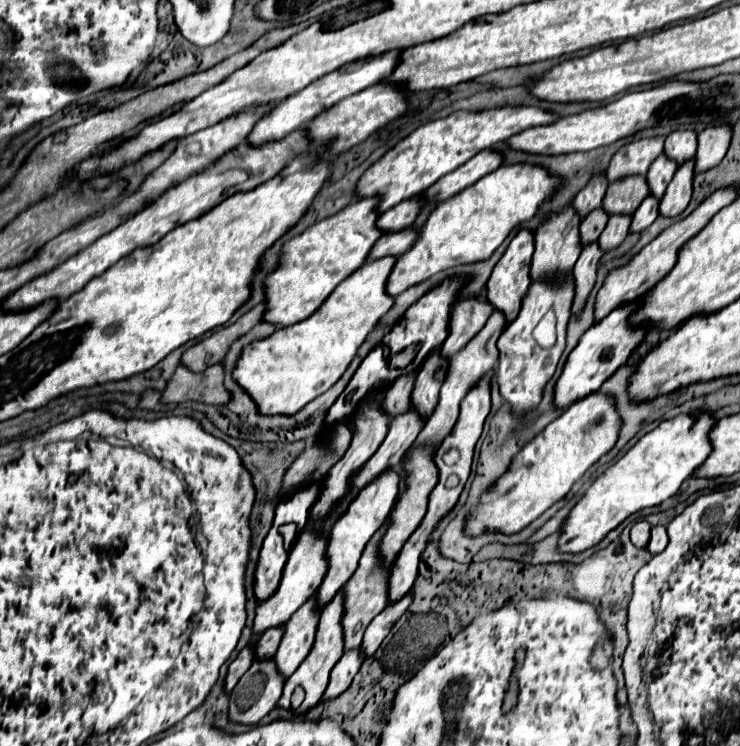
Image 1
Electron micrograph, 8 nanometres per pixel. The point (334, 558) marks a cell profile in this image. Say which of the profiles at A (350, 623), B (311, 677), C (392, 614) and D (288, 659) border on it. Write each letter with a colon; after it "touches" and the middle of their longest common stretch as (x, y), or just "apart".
A: touches (362, 552)
B: touches (331, 599)
C: apart
D: touches (315, 603)

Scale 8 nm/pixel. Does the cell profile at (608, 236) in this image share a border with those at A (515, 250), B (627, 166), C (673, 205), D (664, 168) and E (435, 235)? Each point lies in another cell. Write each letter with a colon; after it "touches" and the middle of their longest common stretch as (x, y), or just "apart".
A: apart
B: apart
C: apart
D: apart
E: apart

